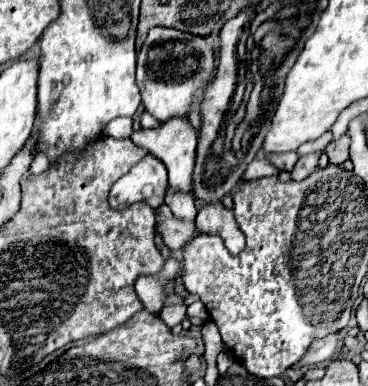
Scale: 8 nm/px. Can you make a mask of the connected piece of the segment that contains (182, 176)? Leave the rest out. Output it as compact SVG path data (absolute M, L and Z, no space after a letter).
M175 118L175 120L167 120L165 124L161 124L161 128L157 130L139 130L131 134L133 144L137 144L139 148L149 150L149 154L157 156L169 172L169 188L173 192L183 192L183 194L193 194L191 184L193 184L193 168L195 168L195 158L197 158L197 134L191 128L187 118Z

